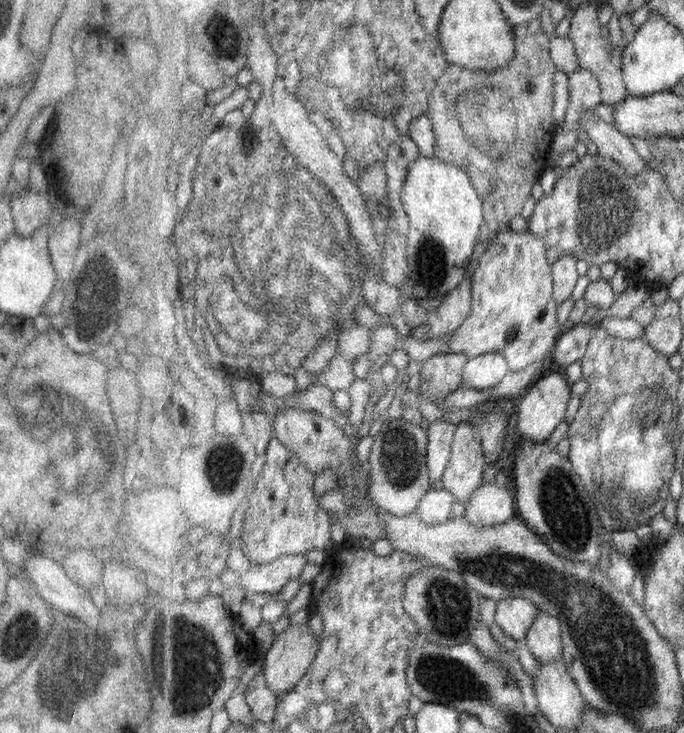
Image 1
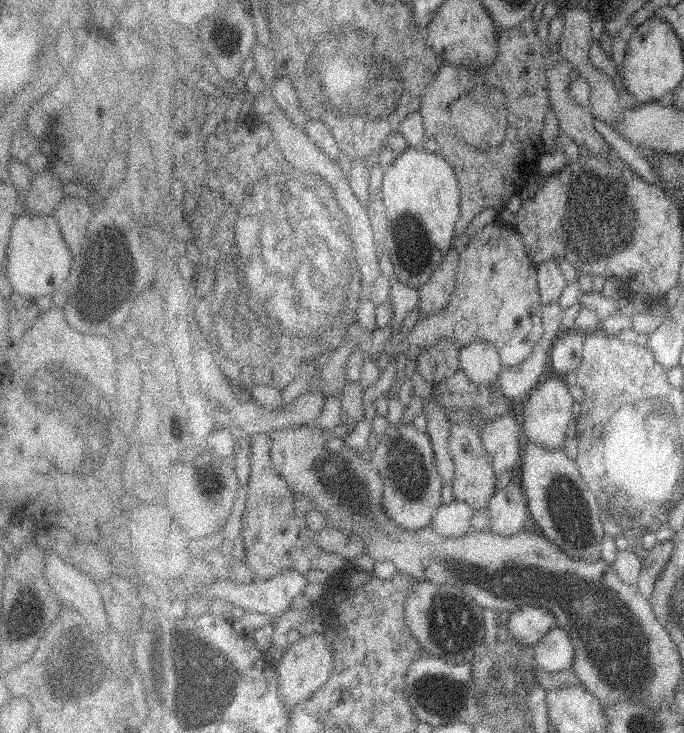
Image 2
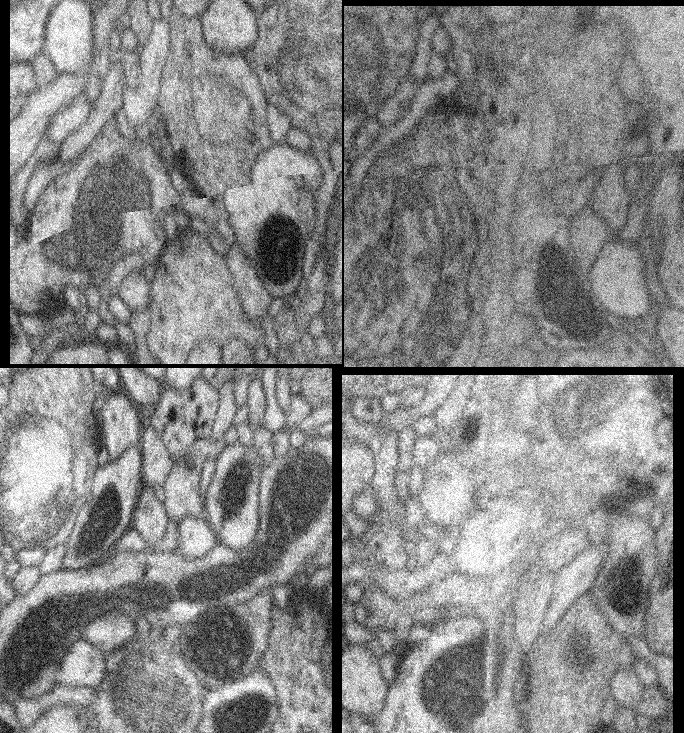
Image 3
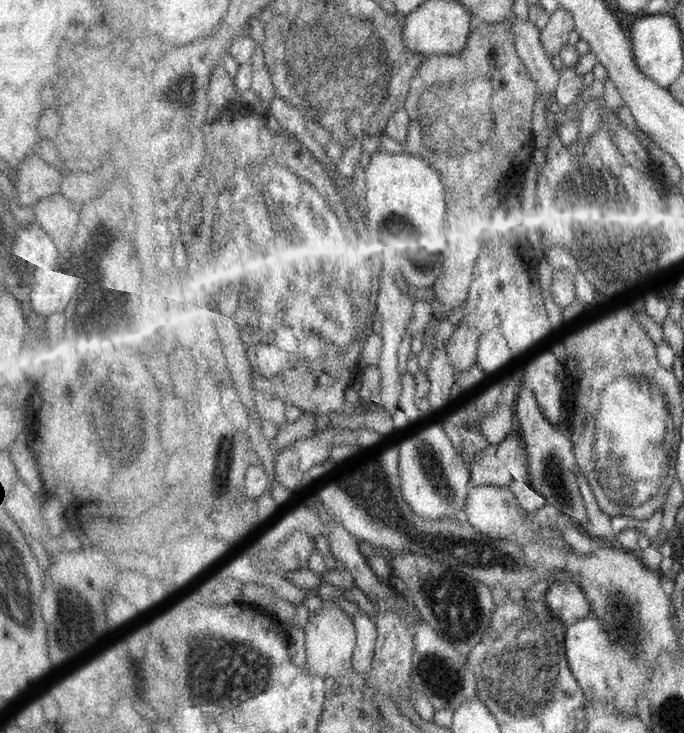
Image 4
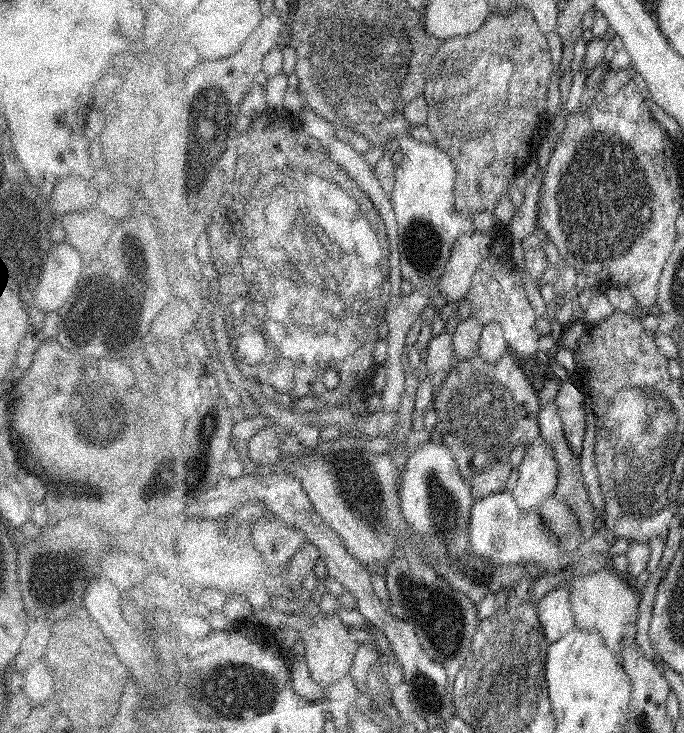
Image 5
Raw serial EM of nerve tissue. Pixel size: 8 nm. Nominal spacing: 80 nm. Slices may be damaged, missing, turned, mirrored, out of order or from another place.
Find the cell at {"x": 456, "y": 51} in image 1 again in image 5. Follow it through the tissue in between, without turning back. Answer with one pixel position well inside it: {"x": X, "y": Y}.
{"x": 459, "y": 10}

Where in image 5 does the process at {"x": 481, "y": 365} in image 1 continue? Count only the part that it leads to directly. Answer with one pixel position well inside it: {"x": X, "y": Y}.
{"x": 493, "y": 347}

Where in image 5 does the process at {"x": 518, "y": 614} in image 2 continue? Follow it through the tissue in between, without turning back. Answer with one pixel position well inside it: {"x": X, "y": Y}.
{"x": 554, "y": 611}

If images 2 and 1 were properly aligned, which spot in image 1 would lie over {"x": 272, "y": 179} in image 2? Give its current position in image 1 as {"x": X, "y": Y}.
{"x": 275, "y": 165}

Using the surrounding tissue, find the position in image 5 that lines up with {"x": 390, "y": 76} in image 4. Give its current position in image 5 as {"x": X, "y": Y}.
{"x": 410, "y": 65}

